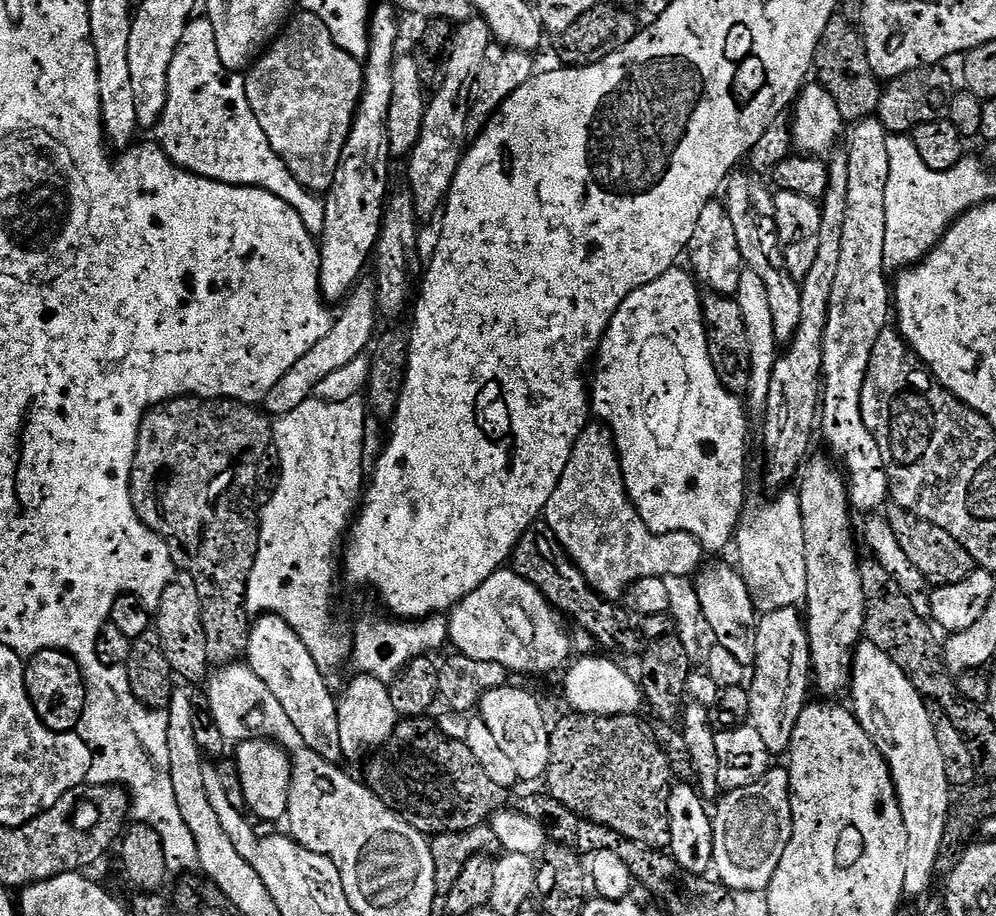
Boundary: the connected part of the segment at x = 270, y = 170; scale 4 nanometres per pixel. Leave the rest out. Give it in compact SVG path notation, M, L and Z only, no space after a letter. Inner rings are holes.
M207 18L194 20L185 27L184 38L176 48L175 76L169 83L168 100L164 103L164 115L160 117L158 125L159 147L171 163L177 168L183 168L185 172L192 172L196 176L204 176L207 180L217 180L223 184L233 184L239 188L261 188L282 198L282 202L286 202L300 215L310 235L320 238L323 234L325 201L315 191L309 191L301 185L299 179L292 175L284 159L270 146L262 126L258 126L258 118L254 118L254 110L248 101L245 77L240 74L225 74L218 70L217 61L212 59L216 55L212 23Z

